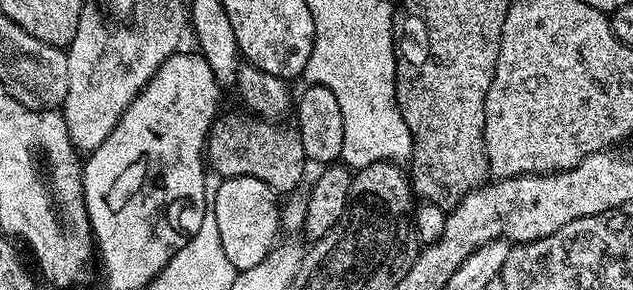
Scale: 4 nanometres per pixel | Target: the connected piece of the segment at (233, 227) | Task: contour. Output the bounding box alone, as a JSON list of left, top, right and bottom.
[211,177,279,271]

